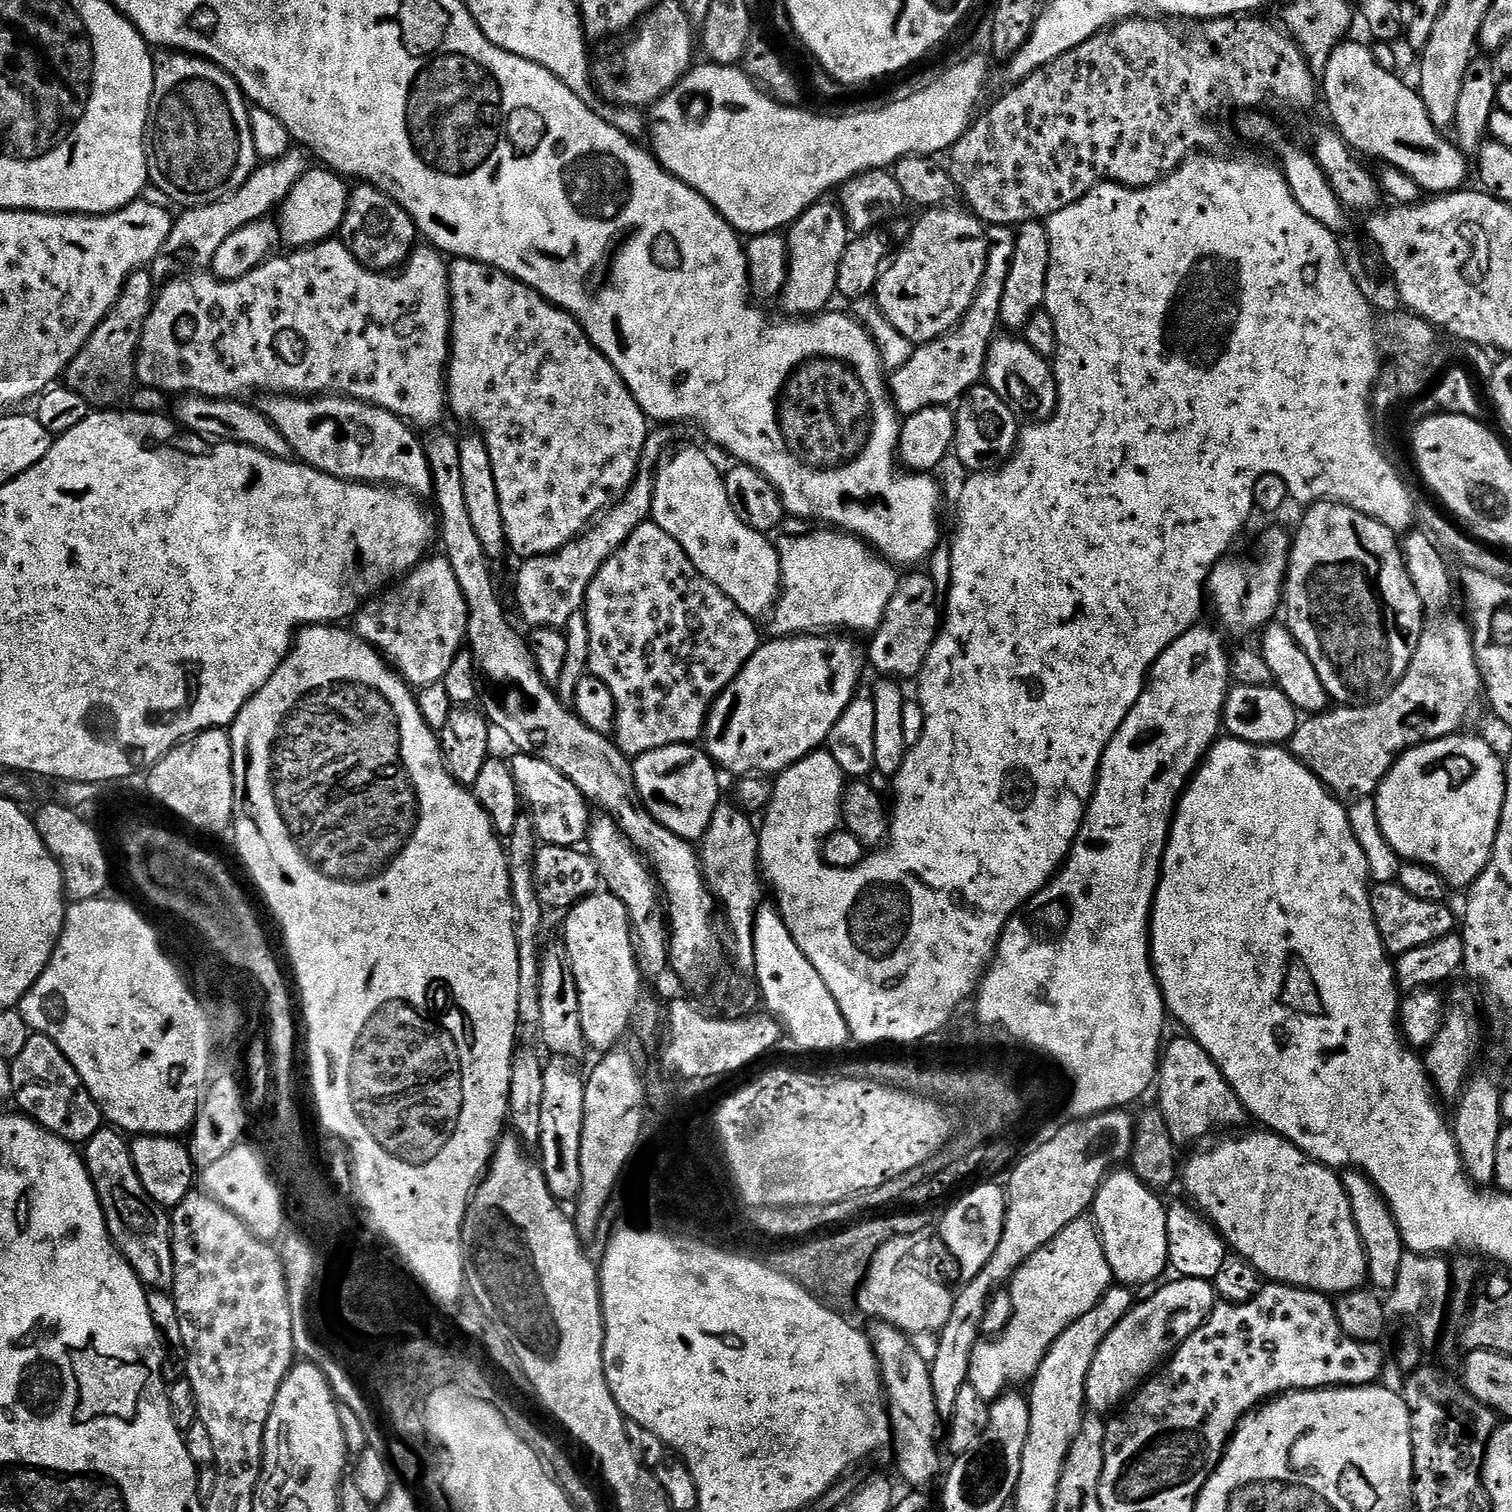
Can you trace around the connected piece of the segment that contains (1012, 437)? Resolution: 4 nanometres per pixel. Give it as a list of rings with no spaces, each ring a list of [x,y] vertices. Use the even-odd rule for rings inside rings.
[[[987,386],[971,388],[965,396],[960,397],[954,408],[956,417],[956,439],[954,441],[954,456],[960,459],[969,473],[986,472],[1005,463],[1016,448],[1018,435],[1018,418]]]

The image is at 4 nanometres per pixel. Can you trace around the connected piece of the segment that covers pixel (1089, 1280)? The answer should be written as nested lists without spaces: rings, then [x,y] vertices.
[[[1081,1218],[1070,1222],[1050,1242],[1046,1242],[1036,1253],[1026,1258],[1025,1262],[1010,1279],[1010,1293],[1012,1297],[1012,1317],[998,1338],[988,1338],[977,1342],[973,1346],[972,1356],[969,1358],[967,1383],[982,1394],[982,1398],[989,1402],[998,1396],[1005,1395],[1007,1384],[1020,1384],[1031,1381],[1039,1370],[1044,1356],[1050,1350],[1052,1343],[1060,1337],[1079,1316],[1094,1310],[1094,1306],[1104,1296],[1114,1281],[1110,1262],[1106,1262],[1104,1247],[1100,1241],[1100,1233],[1096,1231],[1095,1223],[1091,1219]]]

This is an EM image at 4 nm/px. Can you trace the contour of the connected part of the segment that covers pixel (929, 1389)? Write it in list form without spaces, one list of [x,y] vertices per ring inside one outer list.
[[[876,1322],[871,1326],[873,1327],[872,1332],[870,1331],[872,1350],[876,1353],[876,1365],[880,1367],[880,1381],[882,1381],[884,1384],[884,1394],[888,1406],[888,1421],[892,1424],[890,1440],[893,1445],[896,1443],[896,1464],[898,1467],[900,1467],[901,1478],[909,1484],[907,1486],[909,1489],[924,1490],[929,1487],[927,1484],[930,1483],[936,1475],[939,1477],[942,1472],[942,1464],[940,1468],[940,1452],[938,1449],[936,1449],[936,1427],[941,1427],[942,1421],[940,1419],[938,1410],[935,1408],[934,1387],[931,1385],[931,1367],[927,1359],[923,1360],[923,1358],[920,1357],[920,1350],[912,1343],[911,1339],[909,1339],[905,1333],[901,1332],[899,1328],[895,1328],[893,1324],[886,1324],[883,1322]]]

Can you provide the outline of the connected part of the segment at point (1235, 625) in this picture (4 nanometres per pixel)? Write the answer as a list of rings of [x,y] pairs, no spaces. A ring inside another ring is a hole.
[[[1272,528],[1260,540],[1260,560],[1221,558],[1212,567],[1206,596],[1216,607],[1216,616],[1232,632],[1259,633],[1273,619],[1282,604],[1284,581],[1288,579],[1288,553],[1292,551],[1289,533]]]

